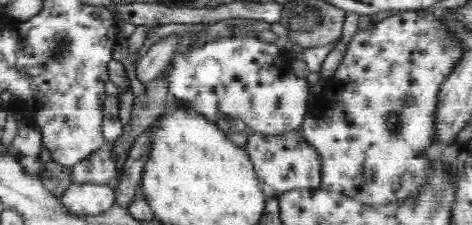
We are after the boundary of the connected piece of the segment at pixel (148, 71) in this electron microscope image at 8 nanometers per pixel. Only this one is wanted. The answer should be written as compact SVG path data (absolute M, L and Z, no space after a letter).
M173 34L154 43L136 64L136 78L145 86L165 72L173 52L179 47L178 36Z

